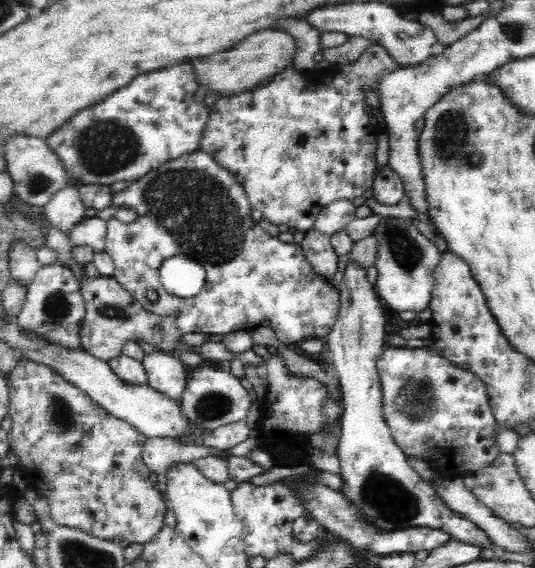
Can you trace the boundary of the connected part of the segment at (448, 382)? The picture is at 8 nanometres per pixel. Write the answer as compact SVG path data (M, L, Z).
M386 347L377 363L384 421L391 429L392 437L400 446L404 456L414 457L430 463L437 475L444 480L460 478L488 467L502 454L496 445L496 434L500 426L495 420L484 382L474 373L461 369L449 359L432 355L432 349L396 349Z

